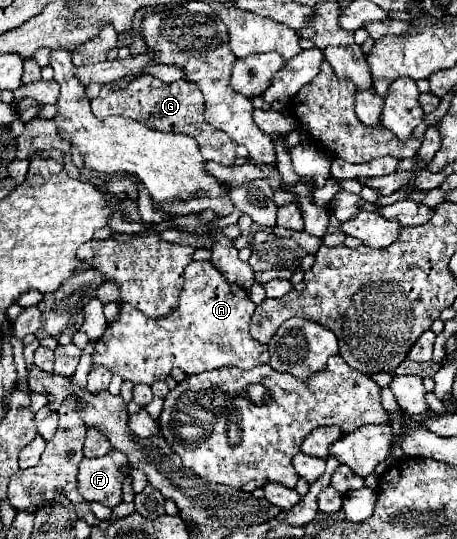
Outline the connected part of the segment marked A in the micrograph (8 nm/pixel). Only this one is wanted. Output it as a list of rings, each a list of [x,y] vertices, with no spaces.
[[[191,262],[184,270],[179,306],[169,316],[149,318],[129,304],[119,304],[119,318],[95,340],[93,364],[103,364],[113,374],[133,384],[165,380],[171,368],[181,368],[189,376],[205,370],[219,370],[229,364],[249,370],[269,362],[267,346],[259,344],[249,334],[253,310],[255,304],[247,292],[237,284],[229,284],[211,262]]]

